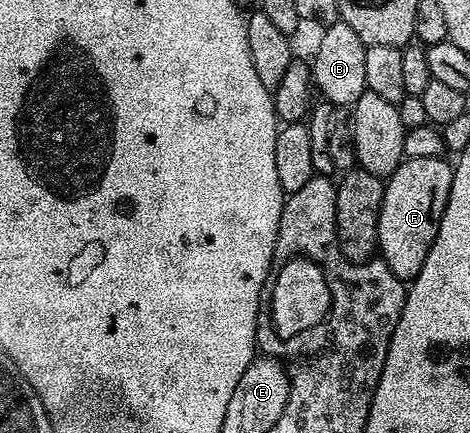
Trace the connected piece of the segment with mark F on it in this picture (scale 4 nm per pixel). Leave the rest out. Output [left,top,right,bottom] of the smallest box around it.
[378,157,452,283]

